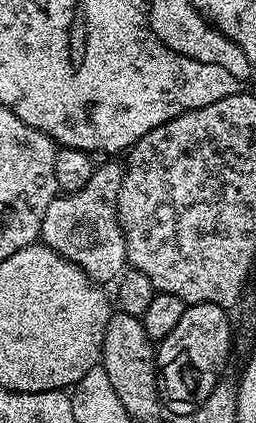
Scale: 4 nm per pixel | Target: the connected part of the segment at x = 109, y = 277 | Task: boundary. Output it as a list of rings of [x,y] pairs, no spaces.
[[[109,159],[106,165],[98,164],[93,170],[87,185],[74,193],[61,193],[51,199],[47,206],[47,215],[43,215],[43,227],[40,240],[47,247],[51,247],[59,255],[63,255],[71,263],[80,267],[89,278],[98,283],[116,282],[127,268],[127,254],[125,251],[125,236],[117,218],[117,192],[125,174],[120,160]]]

